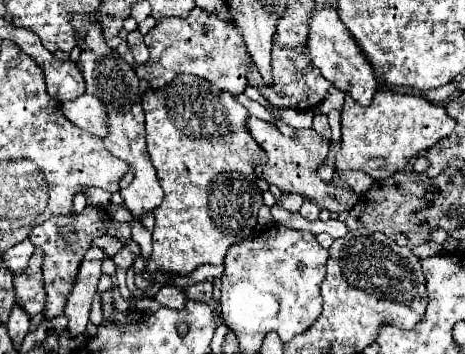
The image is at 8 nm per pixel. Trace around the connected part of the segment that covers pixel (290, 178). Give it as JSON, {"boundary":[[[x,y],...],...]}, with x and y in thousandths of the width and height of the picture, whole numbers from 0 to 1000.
{"boundary":[[[535,331],[527,359],[535,364],[544,393],[561,410],[561,421],[578,444],[578,455],[570,466],[548,472],[548,494],[557,506],[570,506],[578,523],[600,528],[609,545],[639,545],[660,562],[673,562],[690,590],[703,590],[703,596],[733,602],[742,590],[755,590],[768,573],[772,556],[751,528],[725,534],[720,523],[699,517],[682,494],[682,472],[703,444],[708,393],[690,387],[677,364],[634,364],[634,381],[622,387],[622,381],[609,381],[591,347],[578,347],[578,342],[566,342],[553,331]]]}

